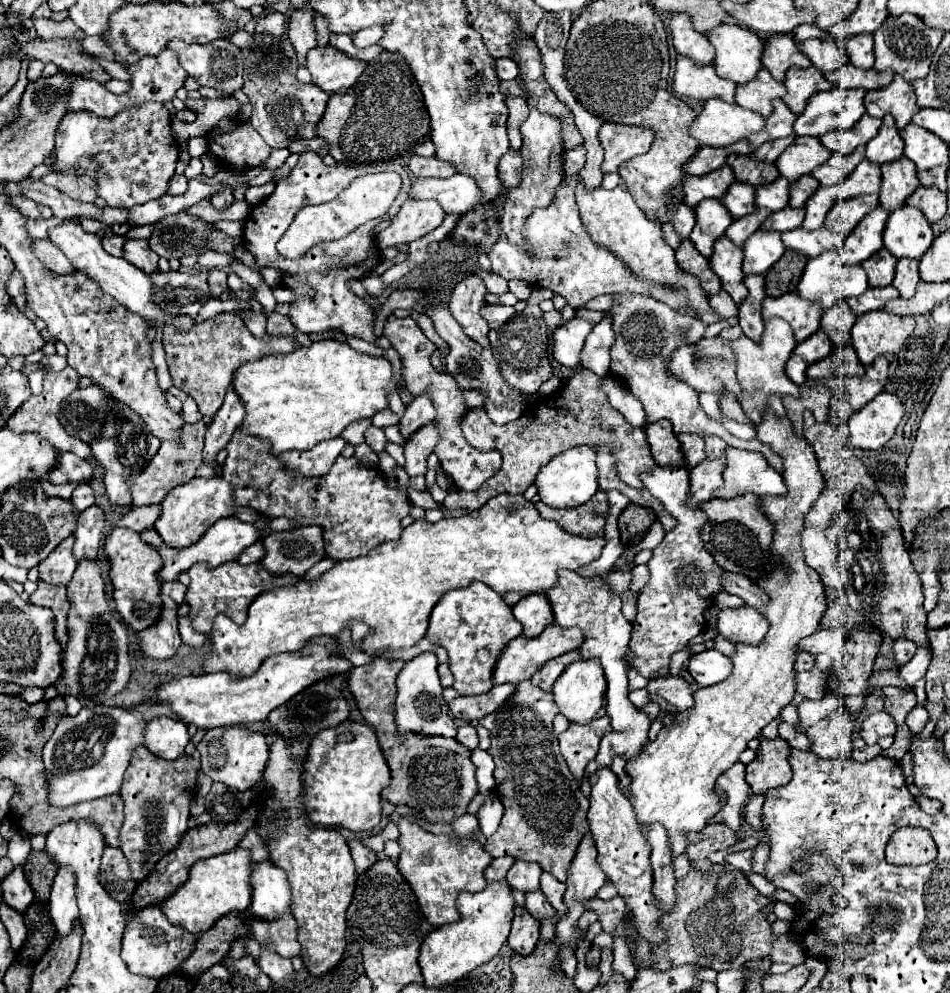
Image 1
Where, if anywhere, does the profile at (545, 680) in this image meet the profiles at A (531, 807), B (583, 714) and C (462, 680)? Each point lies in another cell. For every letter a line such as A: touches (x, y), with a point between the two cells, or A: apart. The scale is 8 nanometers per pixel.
A: touches (539, 687)
B: touches (563, 671)
C: apart

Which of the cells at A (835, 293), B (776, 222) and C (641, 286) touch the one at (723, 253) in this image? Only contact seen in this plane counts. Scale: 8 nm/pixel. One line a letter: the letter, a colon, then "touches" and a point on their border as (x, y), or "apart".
A: apart
B: apart
C: apart

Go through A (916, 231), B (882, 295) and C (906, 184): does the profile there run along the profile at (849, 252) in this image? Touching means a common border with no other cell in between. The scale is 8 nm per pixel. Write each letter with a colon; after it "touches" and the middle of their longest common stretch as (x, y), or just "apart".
A: touches (883, 230)
B: apart
C: touches (883, 210)

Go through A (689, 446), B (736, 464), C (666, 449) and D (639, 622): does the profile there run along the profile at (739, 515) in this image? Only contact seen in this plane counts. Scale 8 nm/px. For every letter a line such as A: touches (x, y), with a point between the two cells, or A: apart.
A: apart
B: touches (737, 496)
C: apart
D: touches (703, 540)

